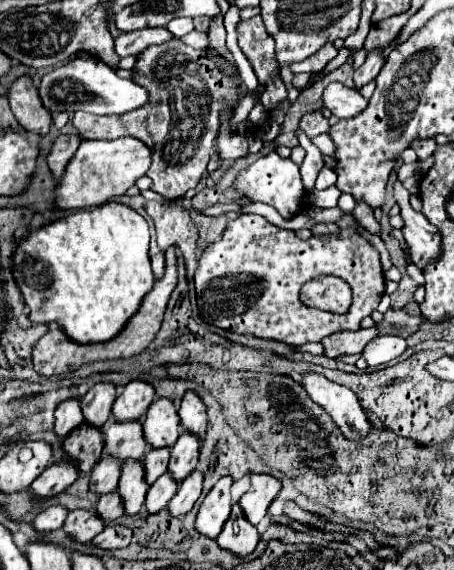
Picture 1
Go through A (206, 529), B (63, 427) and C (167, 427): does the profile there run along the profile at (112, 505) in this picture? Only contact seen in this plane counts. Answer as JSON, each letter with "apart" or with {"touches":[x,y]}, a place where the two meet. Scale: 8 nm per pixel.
{"A":"apart","B":"apart","C":"apart"}

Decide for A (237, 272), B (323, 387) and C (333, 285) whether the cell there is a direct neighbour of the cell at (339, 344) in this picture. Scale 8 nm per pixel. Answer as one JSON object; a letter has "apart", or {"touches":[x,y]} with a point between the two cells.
{"A":{"touches":[340,330]},"B":"apart","C":"apart"}

